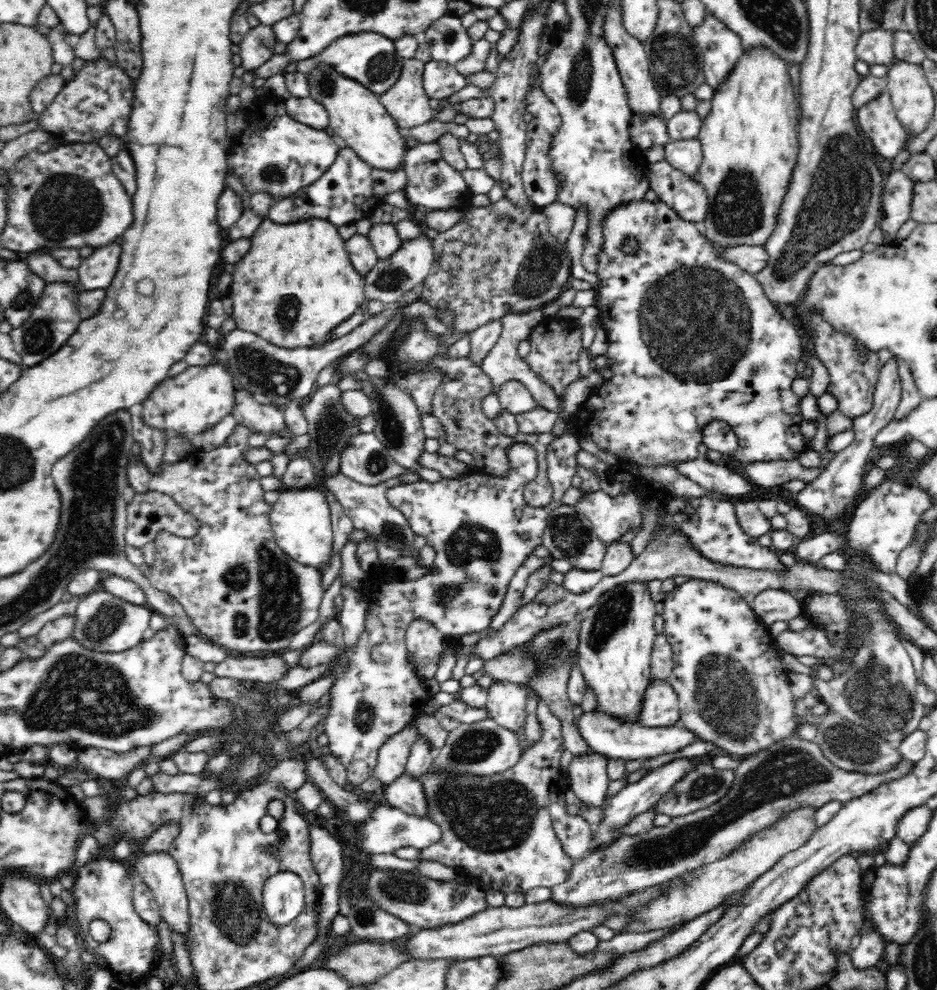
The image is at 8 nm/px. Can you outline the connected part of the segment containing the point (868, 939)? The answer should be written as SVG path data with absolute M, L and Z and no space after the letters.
M866 925L860 938L848 952L854 970L868 970L876 967L883 958L884 946L881 936L871 930L871 926Z

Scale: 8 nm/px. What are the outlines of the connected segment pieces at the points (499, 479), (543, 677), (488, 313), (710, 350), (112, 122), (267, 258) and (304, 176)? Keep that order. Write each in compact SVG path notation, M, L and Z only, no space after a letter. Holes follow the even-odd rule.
M563 431L560 435L553 435L548 443L546 458L548 462L547 474L553 487L553 497L544 508L536 508L524 501L524 486L536 478L538 472L538 451L524 441L518 440L506 449L509 471L494 475L483 471L465 473L455 479L442 479L440 482L430 483L421 478L415 482L400 484L386 490L388 502L399 510L408 521L408 526L415 536L422 536L426 544L436 552L436 559L430 572L416 580L408 580L398 571L388 570L380 565L368 572L361 589L365 595L368 608L364 614L364 630L355 644L346 645L339 652L334 663L327 671L333 680L328 696L328 710L325 714L325 736L328 738L328 748L338 756L346 766L347 780L353 786L359 786L370 778L377 763L378 749L386 739L399 730L408 727L422 713L420 708L430 693L425 681L417 674L412 666L405 637L410 626L415 621L424 621L434 625L447 640L456 642L460 637L480 633L487 628L502 606L506 586L509 585L518 567L531 554L532 550L542 544L546 536L548 518L551 512L562 506L564 492L572 486L572 478L578 472L576 454L582 450L578 435L571 431Z
M562 623L558 626L552 626L548 630L540 630L532 640L512 648L519 656L522 656L522 654L523 656L529 656L529 659L533 662L535 667L531 677L527 680L527 684L530 689L534 690L534 695L538 695L541 700L544 700L549 705L549 709L562 721L562 733L564 733L566 748L574 755L594 751L577 733L575 717L571 710L572 704L567 694L570 672L572 672L572 666L577 663L580 634L581 628L572 628L570 624Z
M502 198L500 202L496 204L489 204L483 208L476 209L472 208L469 212L466 212L466 216L460 220L459 224L456 224L453 228L450 228L447 232L438 233L434 239L432 239L432 246L434 247L434 264L427 277L423 280L423 289L420 297L423 298L432 308L434 312L449 312L452 316L452 323L446 325L447 330L458 334L458 336L468 336L470 332L478 330L480 326L492 322L492 320L502 320L506 314L522 313L531 311L532 309L542 309L543 306L555 300L566 292L564 286L568 284L568 276L570 276L570 258L568 257L566 245L562 246L555 241L553 236L548 233L548 222L544 217L541 208L537 205L526 206L526 209L516 209L512 206L508 200Z
M646 199L638 202L630 202L624 206L618 206L606 220L604 232L604 250L598 254L598 268L596 275L601 278L601 285L596 287L596 303L594 305L600 325L605 329L608 337L607 358L608 368L612 370L612 376L603 379L589 394L585 404L570 416L568 422L571 423L575 432L579 432L583 438L592 440L602 452L608 452L616 456L620 463L631 463L633 466L643 466L644 468L664 468L676 466L680 462L688 462L700 457L697 449L701 443L701 430L707 422L720 419L727 422L737 436L738 446L733 452L736 460L745 462L772 462L772 460L798 460L798 456L812 452L814 439L804 438L804 433L800 429L800 422L803 421L800 400L791 389L792 380L798 377L796 366L798 362L805 360L805 348L802 346L802 338L798 333L798 327L790 319L784 318L776 309L773 303L763 291L760 283L753 274L746 270L726 262L717 256L717 252L710 240L702 232L701 227L692 222L686 222L664 201L650 202ZM626 240L638 242L638 252L626 254L622 250Z
M102 59L97 63L86 61L86 66L67 82L54 103L43 114L36 114L41 122L40 130L70 144L97 142L103 134L116 134L124 138L132 112L135 81L126 77L126 73L117 65L110 65Z
M267 217L252 234L248 252L234 264L228 296L233 300L233 320L240 330L253 332L276 346L308 347L324 340L337 324L359 312L366 303L363 276L355 271L338 228L322 218L294 224L277 224Z
M261 95L258 102L253 107L256 117L249 116L249 127L238 138L230 140L228 156L228 168L234 168L242 184L250 193L264 189L270 191L274 198L285 197L294 194L299 188L311 185L316 180L320 180L324 173L339 156L339 148L334 140L324 130L316 130L310 126L305 126L292 120L286 114L286 106L283 100L277 97Z

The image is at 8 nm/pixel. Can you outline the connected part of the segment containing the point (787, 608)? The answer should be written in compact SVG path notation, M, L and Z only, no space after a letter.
M768 588L762 590L754 598L752 611L756 613L761 624L769 626L778 621L789 621L798 617L802 608L798 601L780 589Z

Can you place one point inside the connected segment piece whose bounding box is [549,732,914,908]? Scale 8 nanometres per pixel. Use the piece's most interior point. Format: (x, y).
(793, 771)

